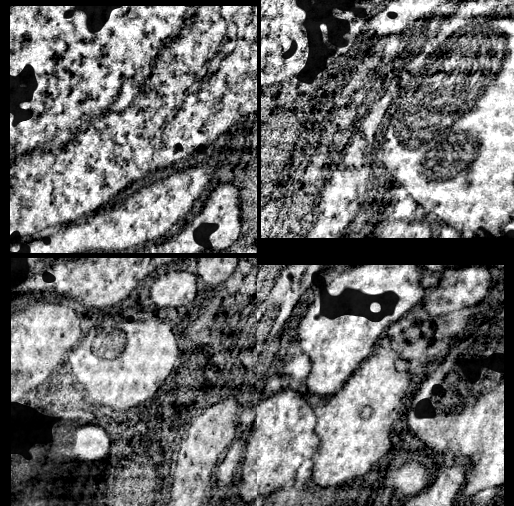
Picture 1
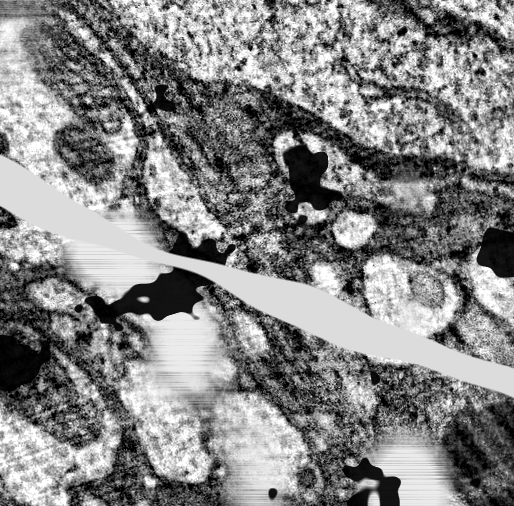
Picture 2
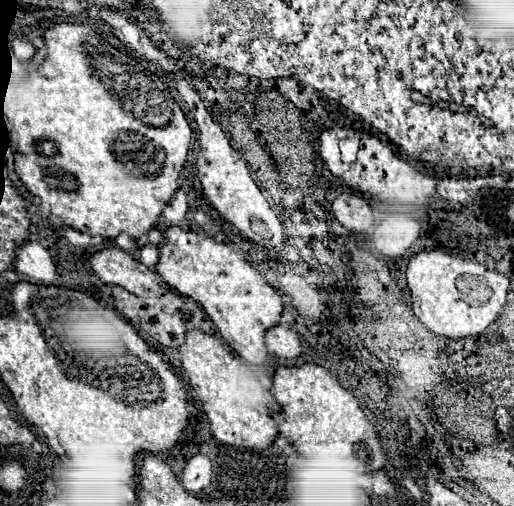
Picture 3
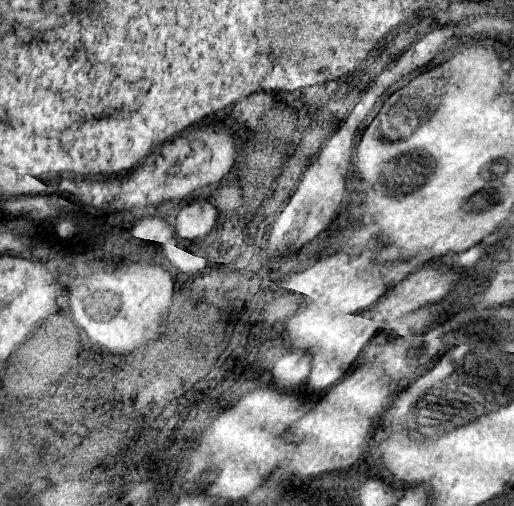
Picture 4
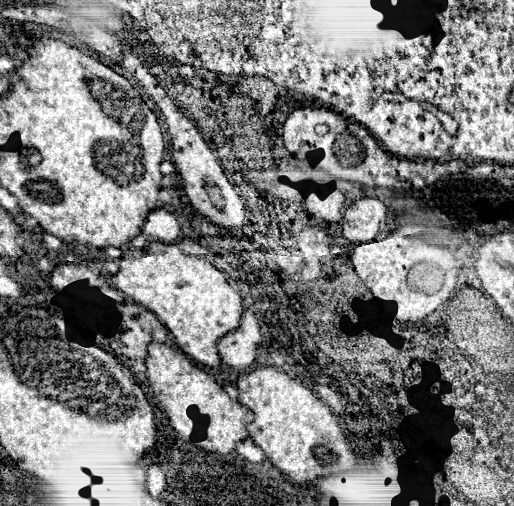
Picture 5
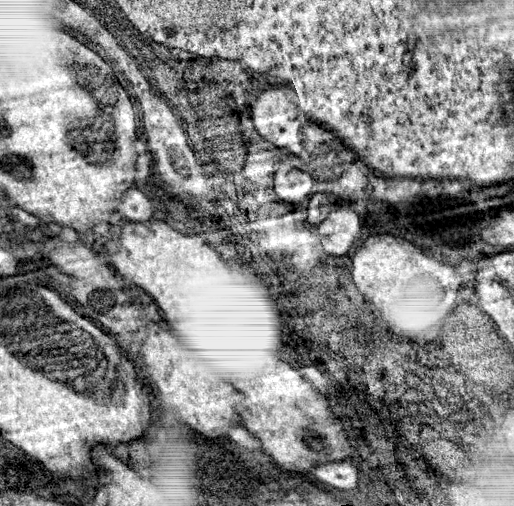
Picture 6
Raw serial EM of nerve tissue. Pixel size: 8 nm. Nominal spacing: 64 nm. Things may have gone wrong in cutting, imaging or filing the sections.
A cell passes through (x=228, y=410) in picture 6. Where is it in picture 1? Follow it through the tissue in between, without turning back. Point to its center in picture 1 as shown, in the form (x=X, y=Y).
(x=352, y=440)

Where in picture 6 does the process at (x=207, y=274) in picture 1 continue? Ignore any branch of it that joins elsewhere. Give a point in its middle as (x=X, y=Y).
(x=291, y=185)

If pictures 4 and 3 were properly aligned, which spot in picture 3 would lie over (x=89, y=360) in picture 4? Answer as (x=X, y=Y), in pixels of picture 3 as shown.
(x=489, y=343)

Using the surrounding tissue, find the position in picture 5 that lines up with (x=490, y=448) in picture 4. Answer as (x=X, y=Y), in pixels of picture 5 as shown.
(x=36, y=424)

